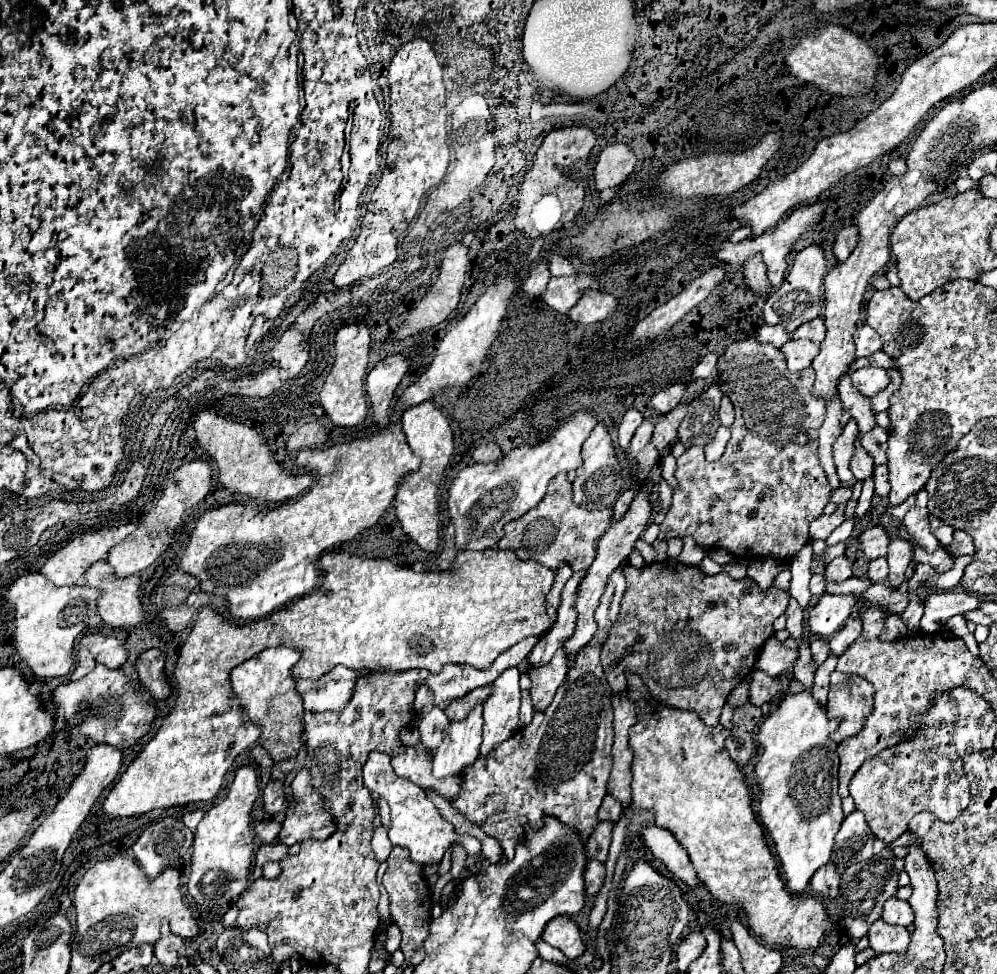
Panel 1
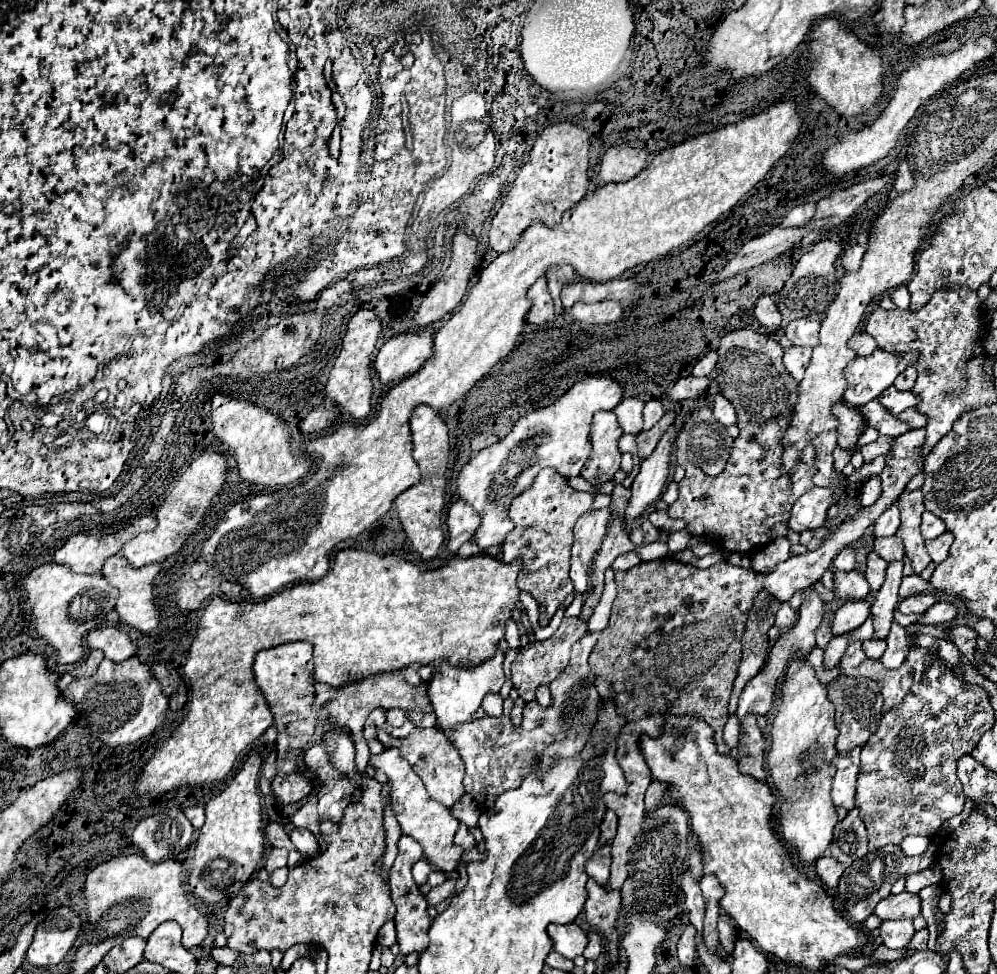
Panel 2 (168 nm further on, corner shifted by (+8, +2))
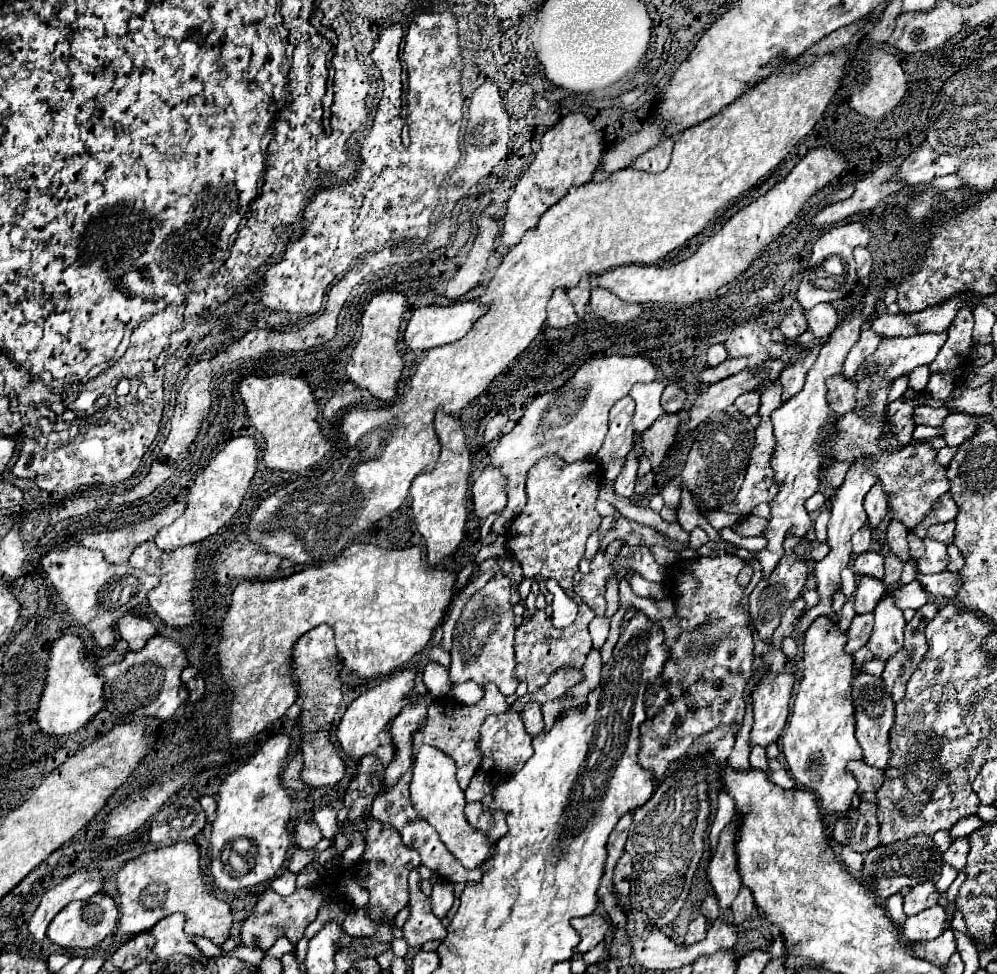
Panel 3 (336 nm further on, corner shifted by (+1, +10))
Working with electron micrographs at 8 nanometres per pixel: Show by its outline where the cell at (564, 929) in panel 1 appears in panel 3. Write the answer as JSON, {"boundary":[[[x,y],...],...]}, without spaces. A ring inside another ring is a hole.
{"boundary":[[[585,916],[585,918],[577,918],[575,928],[581,936],[581,942],[577,944],[575,952],[585,954],[589,950],[593,950],[599,942],[603,942],[605,932],[607,932],[607,922],[603,916]]]}

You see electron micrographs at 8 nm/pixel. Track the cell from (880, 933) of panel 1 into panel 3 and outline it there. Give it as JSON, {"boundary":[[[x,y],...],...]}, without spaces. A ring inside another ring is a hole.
{"boundary":[[[935,904],[917,916],[909,916],[901,932],[907,940],[921,942],[921,940],[939,938],[945,932],[945,928],[947,928],[947,912],[941,904]]]}

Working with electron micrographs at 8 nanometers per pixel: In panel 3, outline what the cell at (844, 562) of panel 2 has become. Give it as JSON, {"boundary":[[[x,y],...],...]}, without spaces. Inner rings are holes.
{"boundary":[[[863,526],[861,530],[857,530],[853,534],[853,554],[863,554],[869,550],[869,544],[871,544],[871,528],[869,526]]]}

